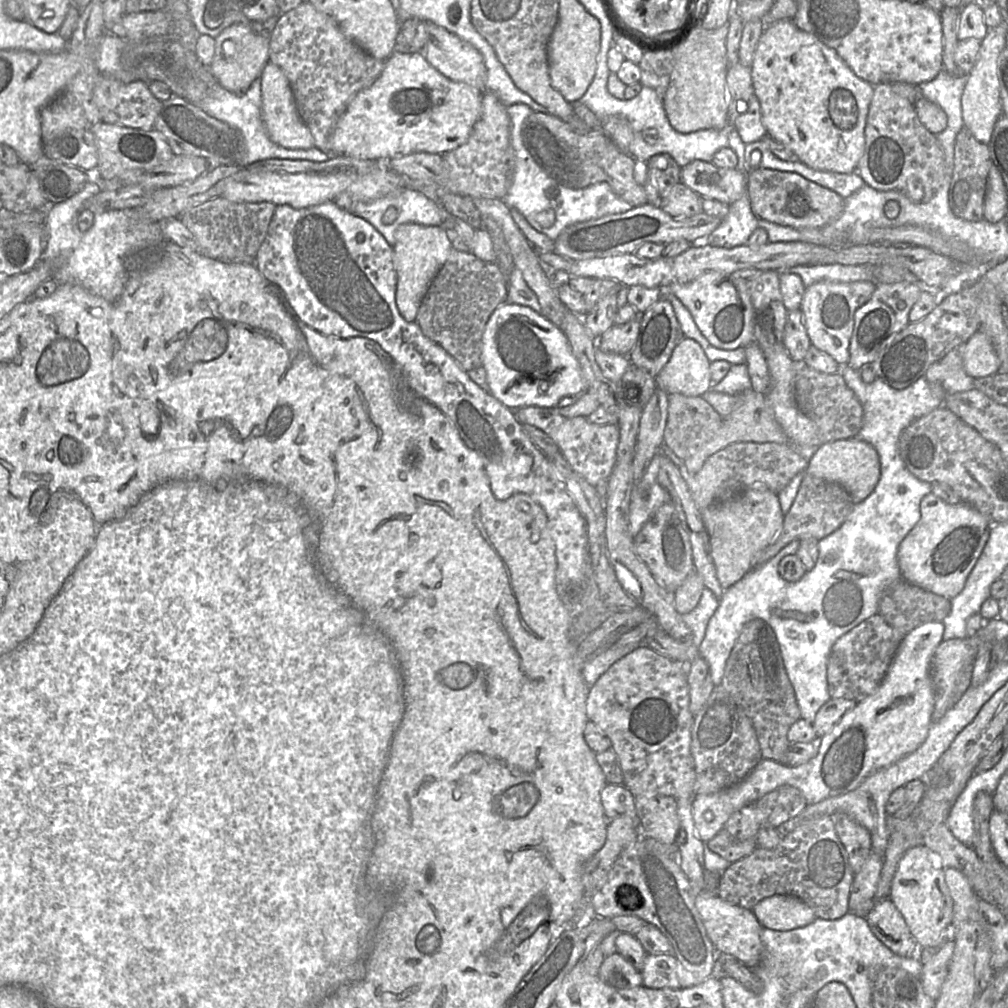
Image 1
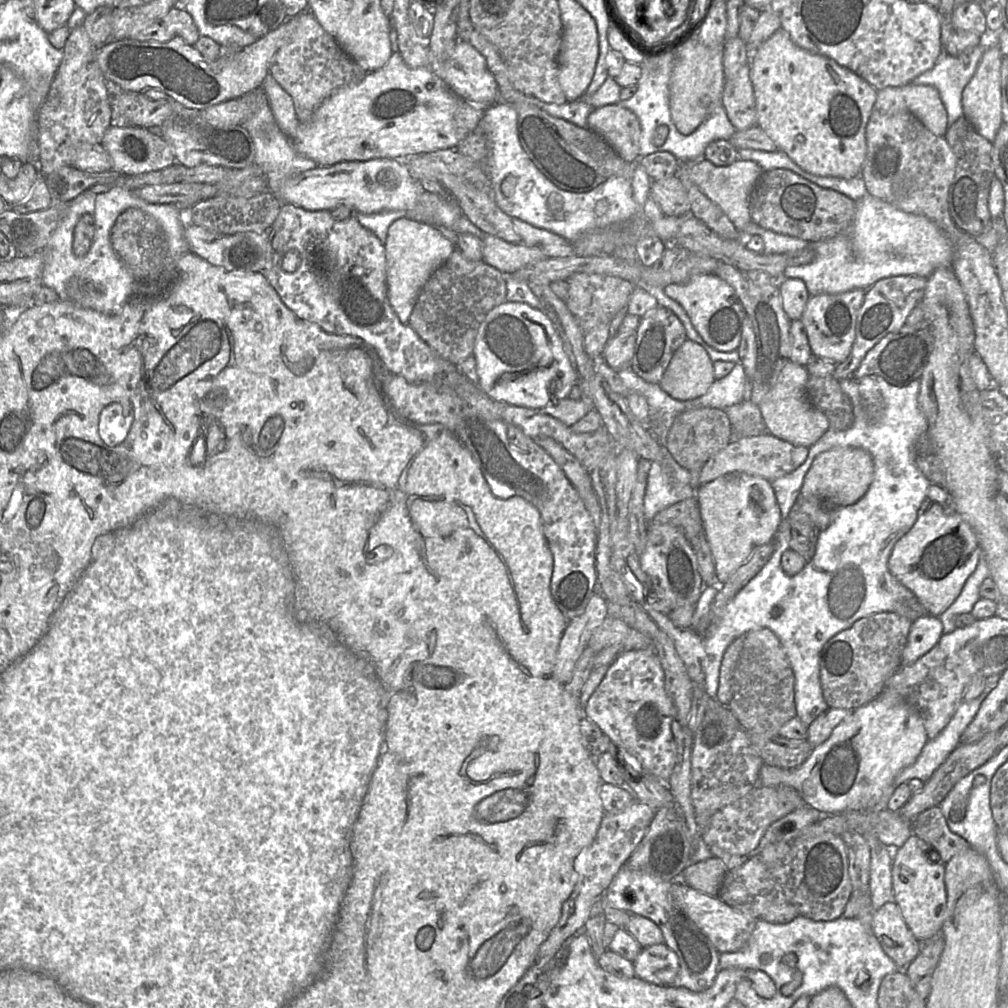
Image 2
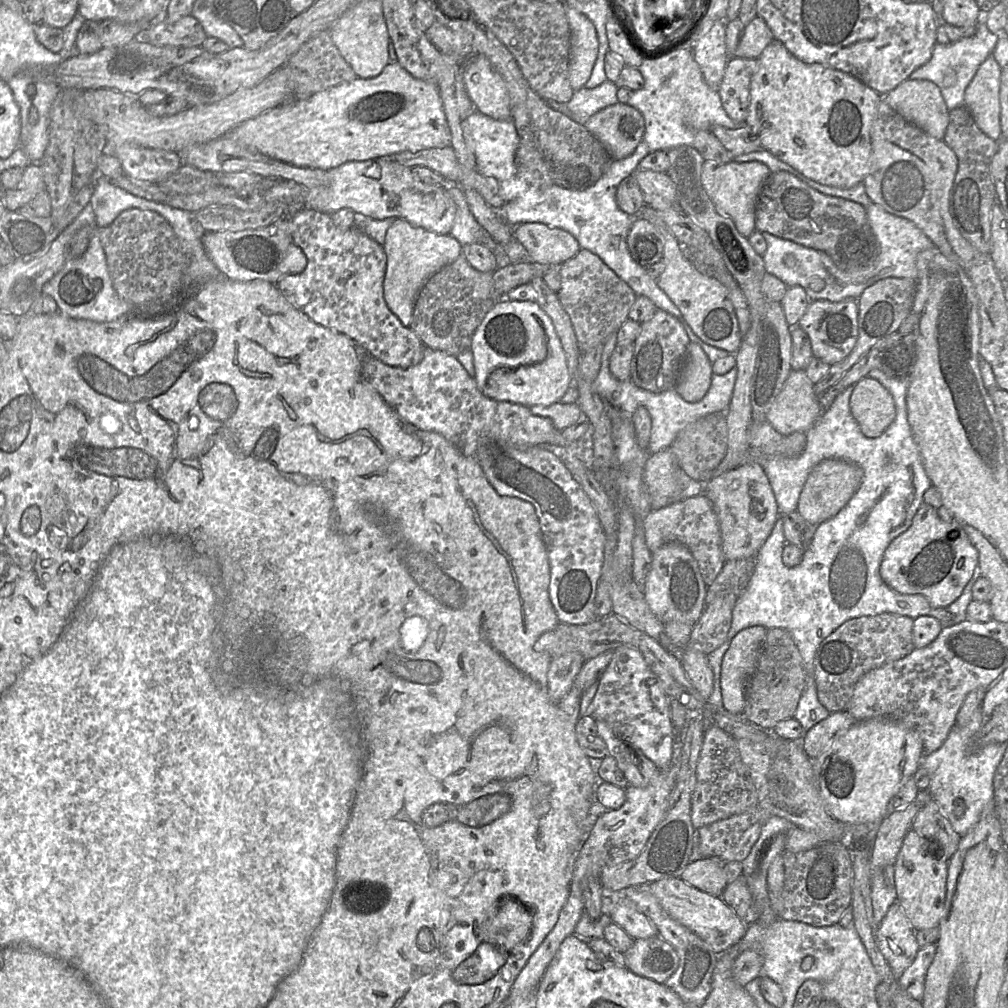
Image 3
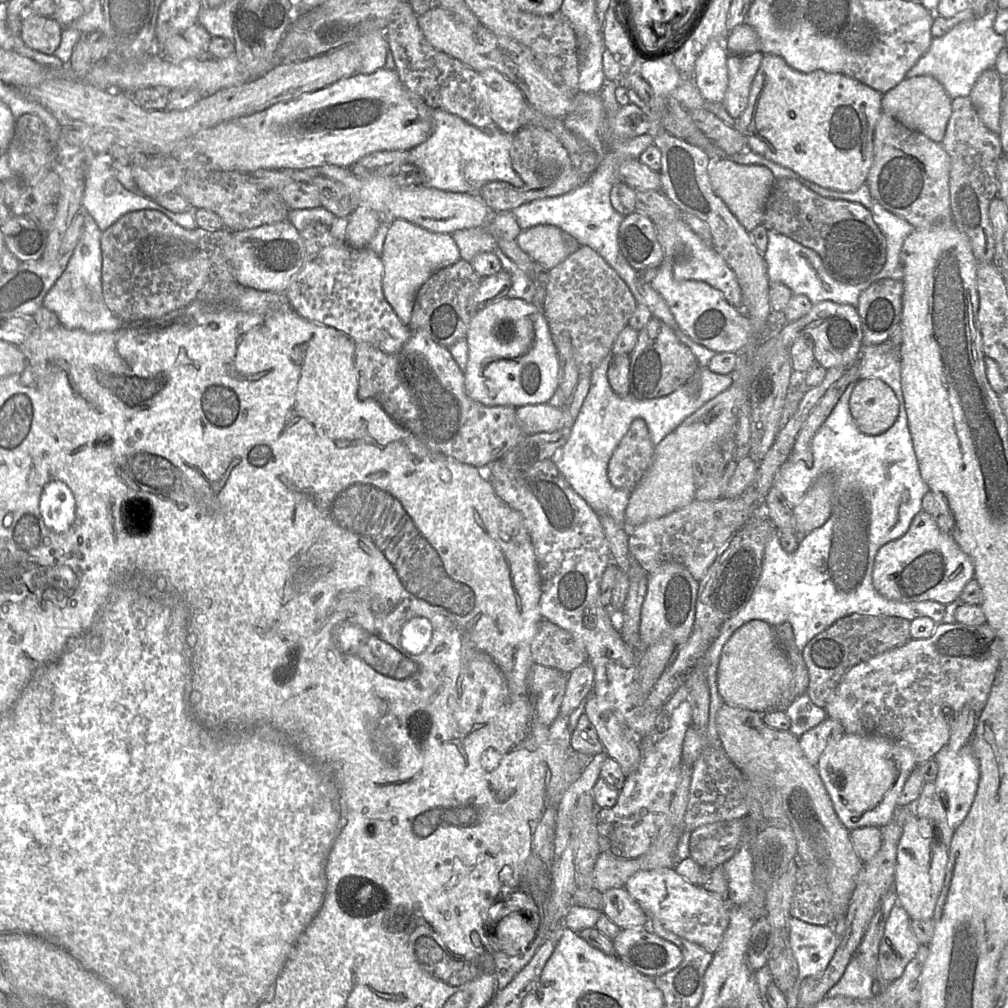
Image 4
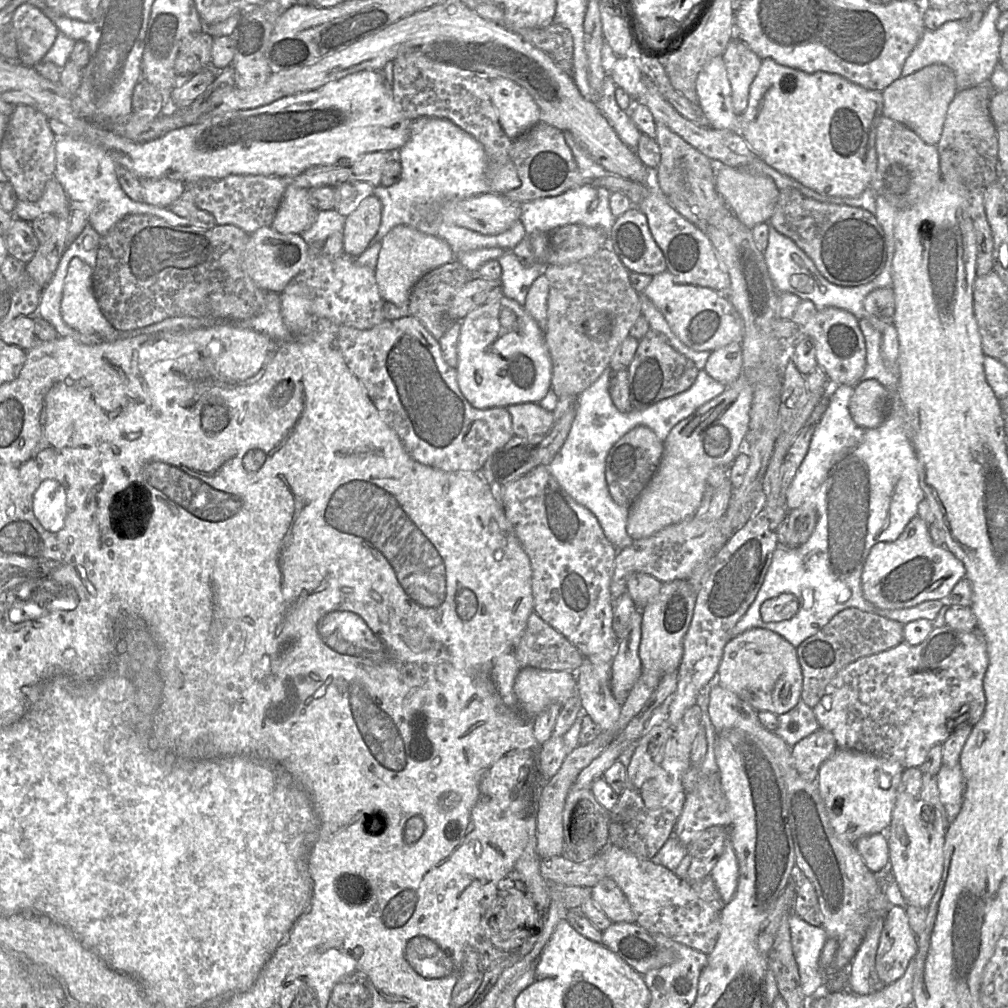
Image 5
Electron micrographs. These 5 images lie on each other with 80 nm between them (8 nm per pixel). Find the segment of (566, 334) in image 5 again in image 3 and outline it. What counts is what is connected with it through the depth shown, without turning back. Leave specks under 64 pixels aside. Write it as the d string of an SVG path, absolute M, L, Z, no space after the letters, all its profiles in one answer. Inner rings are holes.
M581 249L559 267L561 287L557 296L571 319L579 350L584 353L604 344L613 332L618 332L628 319L637 295L603 260L588 250Z

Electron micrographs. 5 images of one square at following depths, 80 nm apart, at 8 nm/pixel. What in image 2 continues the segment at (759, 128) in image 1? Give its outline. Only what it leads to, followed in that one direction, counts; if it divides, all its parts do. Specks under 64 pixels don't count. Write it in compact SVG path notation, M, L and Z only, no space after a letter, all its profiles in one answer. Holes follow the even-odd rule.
M750 65L743 66L734 78L724 81L721 104L736 131L756 126L757 114Z

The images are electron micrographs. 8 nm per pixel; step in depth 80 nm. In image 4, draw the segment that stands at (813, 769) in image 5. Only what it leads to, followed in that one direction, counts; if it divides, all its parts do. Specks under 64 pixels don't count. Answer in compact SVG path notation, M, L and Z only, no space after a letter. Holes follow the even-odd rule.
M827 718L799 737L799 745L809 763L816 766L827 746L844 734L844 728L838 720Z

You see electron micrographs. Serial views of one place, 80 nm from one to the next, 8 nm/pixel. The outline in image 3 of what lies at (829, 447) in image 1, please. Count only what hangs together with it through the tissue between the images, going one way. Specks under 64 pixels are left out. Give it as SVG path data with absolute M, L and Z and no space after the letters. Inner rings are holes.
M836 458L825 459L810 472L796 511L809 523L819 525L837 514L848 503L860 487L862 478L863 471L859 466Z

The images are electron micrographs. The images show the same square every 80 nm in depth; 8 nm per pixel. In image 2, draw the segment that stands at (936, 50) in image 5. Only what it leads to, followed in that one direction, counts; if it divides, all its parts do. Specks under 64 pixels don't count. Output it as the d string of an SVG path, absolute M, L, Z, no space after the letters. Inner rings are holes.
M987 30L983 35L980 35L980 41L977 46L958 56L952 56L943 51L930 70L920 74L912 81L915 85L930 85L938 90L948 114L948 127L964 115L962 92L973 77L984 52L993 45L998 45L998 34Z

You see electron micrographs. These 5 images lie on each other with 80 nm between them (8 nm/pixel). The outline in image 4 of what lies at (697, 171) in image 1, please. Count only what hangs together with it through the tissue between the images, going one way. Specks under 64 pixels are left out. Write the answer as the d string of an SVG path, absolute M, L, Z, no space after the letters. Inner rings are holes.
M722 157L710 163L708 176L714 193L747 232L761 224L765 203L775 181L769 169L761 165L742 165Z

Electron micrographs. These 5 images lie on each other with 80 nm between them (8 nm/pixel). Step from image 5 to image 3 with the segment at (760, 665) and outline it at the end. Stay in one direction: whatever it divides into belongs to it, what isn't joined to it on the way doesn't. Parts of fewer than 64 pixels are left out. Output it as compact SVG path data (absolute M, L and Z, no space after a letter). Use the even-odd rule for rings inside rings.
M763 626L739 631L723 656L720 674L722 702L724 709L732 714L741 714L744 710L745 686L754 670L766 631Z

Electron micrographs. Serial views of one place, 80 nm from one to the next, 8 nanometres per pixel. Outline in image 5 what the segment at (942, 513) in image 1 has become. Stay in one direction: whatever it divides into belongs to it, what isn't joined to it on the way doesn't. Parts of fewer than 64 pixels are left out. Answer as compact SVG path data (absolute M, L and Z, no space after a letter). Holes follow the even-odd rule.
M916 516L894 542L880 542L871 548L863 567L861 587L864 597L876 607L896 610L929 600L945 602L965 575L964 564L946 547L934 545L928 525Z

